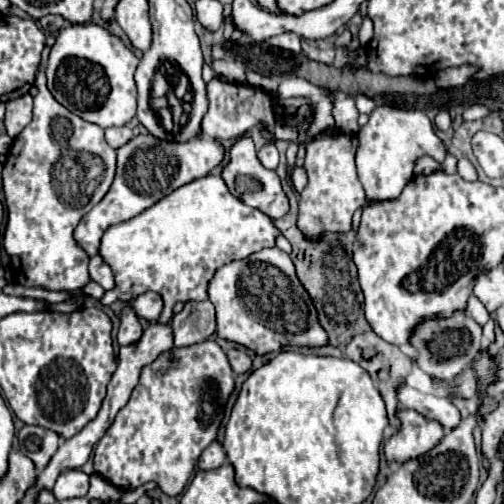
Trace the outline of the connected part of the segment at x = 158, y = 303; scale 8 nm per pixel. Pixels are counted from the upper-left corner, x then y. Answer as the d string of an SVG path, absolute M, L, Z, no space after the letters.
M153 291L139 295L131 305L133 305L133 309L139 317L143 317L151 323L155 323L159 319L161 311L163 311L163 299L161 299L159 293L153 293Z

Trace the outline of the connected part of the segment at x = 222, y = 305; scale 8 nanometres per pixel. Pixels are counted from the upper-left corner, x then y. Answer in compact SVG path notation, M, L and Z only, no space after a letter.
M277 247L261 249L247 259L219 267L209 281L207 293L217 311L217 335L221 339L239 343L261 355L287 345L325 345L325 331L317 325L311 297L299 283L291 257Z

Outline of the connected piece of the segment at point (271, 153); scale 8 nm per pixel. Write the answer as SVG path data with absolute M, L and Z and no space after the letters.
M267 143L263 145L259 151L257 151L257 157L261 161L261 165L265 169L275 169L279 165L279 155L277 155L277 149L273 143Z

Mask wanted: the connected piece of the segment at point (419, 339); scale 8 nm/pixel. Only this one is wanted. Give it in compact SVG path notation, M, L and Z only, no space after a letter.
M455 311L449 317L433 317L421 321L413 329L409 345L415 345L415 365L421 367L429 377L455 383L481 353L483 327L471 315L467 315L467 311Z

